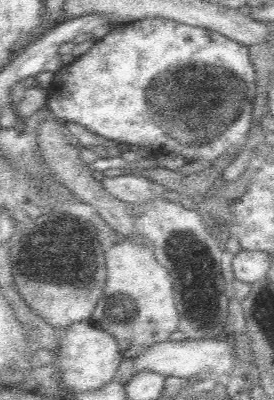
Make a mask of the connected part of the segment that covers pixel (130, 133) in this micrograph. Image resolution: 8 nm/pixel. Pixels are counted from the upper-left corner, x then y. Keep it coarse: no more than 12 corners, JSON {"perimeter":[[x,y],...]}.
{"perimeter":[[168,18],[62,66],[64,124],[214,164],[248,144],[250,48]]}

